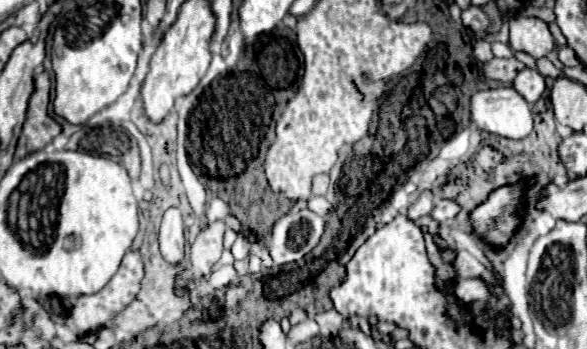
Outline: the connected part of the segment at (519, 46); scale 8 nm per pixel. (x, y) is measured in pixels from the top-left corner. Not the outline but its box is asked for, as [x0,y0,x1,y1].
[509,16,555,60]

